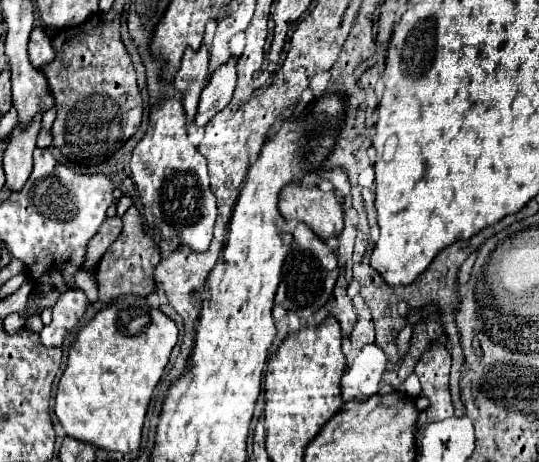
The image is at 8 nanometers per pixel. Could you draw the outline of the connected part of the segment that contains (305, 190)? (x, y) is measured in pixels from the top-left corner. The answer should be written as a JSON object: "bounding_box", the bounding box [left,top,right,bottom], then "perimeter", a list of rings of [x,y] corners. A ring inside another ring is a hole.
{"bounding_box":[278,183,344,239],"perimeter":[[[288,183],[278,205],[286,221],[304,221],[320,239],[338,235],[344,229],[344,211],[332,193],[302,183]]]}

